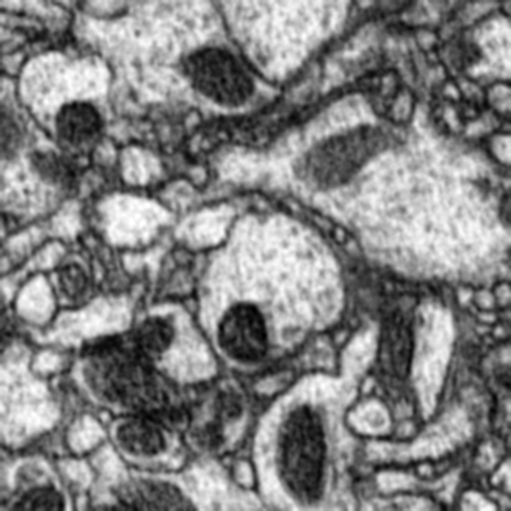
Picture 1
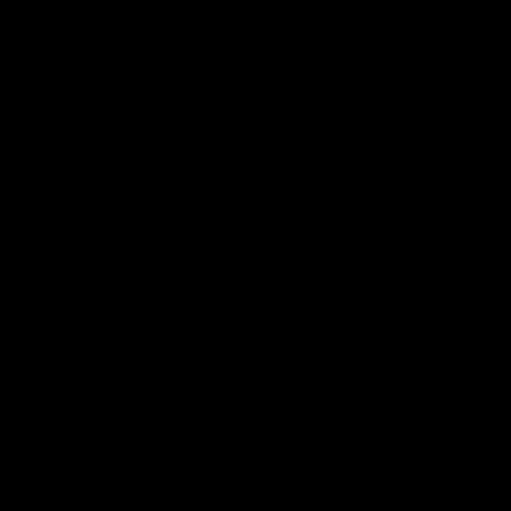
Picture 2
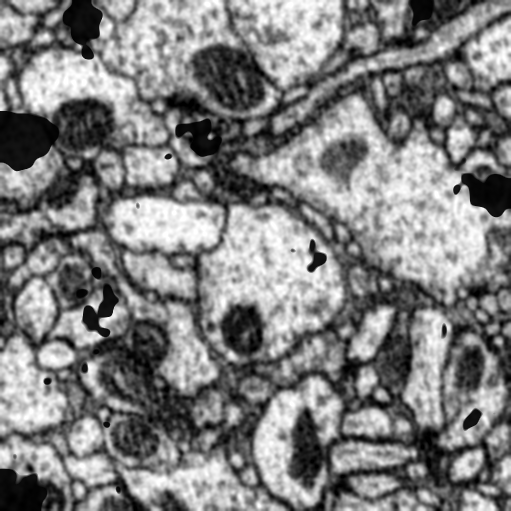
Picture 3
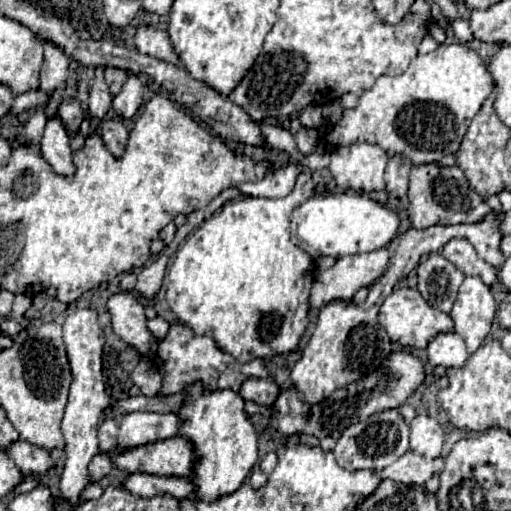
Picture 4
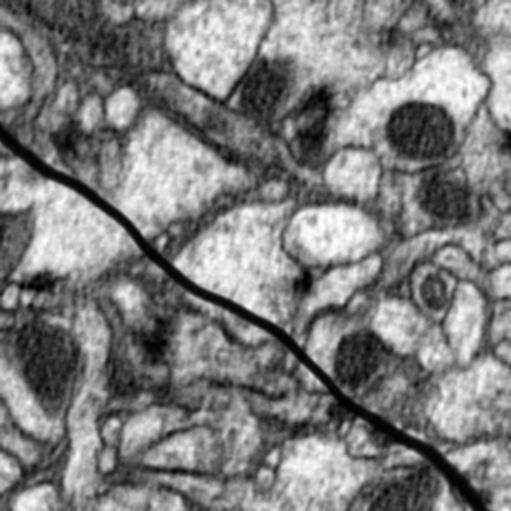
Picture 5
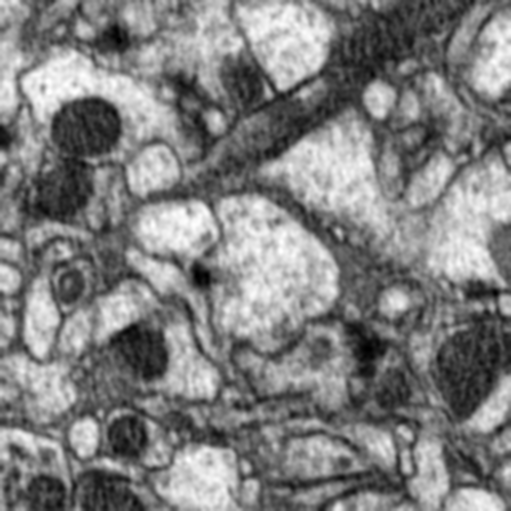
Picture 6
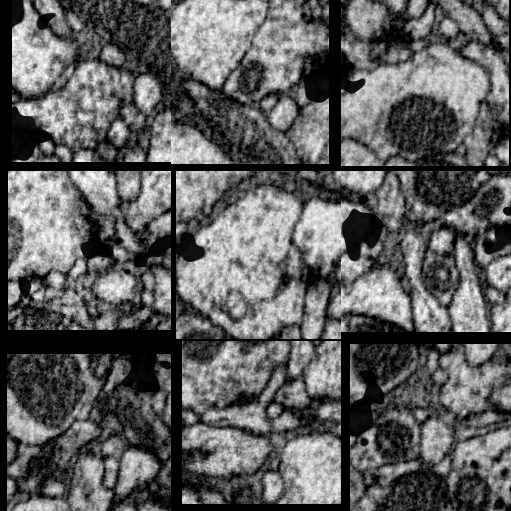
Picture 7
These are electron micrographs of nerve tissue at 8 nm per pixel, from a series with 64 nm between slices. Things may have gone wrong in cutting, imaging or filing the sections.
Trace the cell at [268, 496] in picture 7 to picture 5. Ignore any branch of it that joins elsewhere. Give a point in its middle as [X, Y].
[264, 477]

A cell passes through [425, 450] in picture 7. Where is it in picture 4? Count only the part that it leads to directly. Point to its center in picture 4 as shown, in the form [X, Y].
[426, 433]

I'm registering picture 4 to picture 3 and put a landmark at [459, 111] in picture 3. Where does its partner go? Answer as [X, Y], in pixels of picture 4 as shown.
[51, 111]

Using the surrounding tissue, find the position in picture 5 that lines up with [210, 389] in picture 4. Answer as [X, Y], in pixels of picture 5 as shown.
[218, 380]

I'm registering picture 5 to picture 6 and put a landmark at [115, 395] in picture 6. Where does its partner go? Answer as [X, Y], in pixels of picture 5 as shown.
[385, 406]

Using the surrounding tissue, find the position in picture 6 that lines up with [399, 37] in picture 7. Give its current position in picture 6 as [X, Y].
[109, 42]

